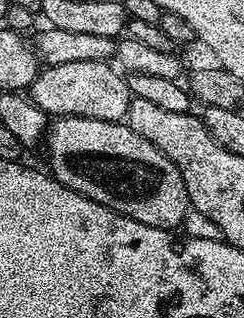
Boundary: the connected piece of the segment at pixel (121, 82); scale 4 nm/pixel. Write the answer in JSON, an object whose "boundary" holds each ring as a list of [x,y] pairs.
{"boundary":[[[69,61],[67,65],[45,66],[36,74],[30,97],[49,117],[77,115],[115,123],[127,116],[133,99],[127,78],[108,61]]]}

